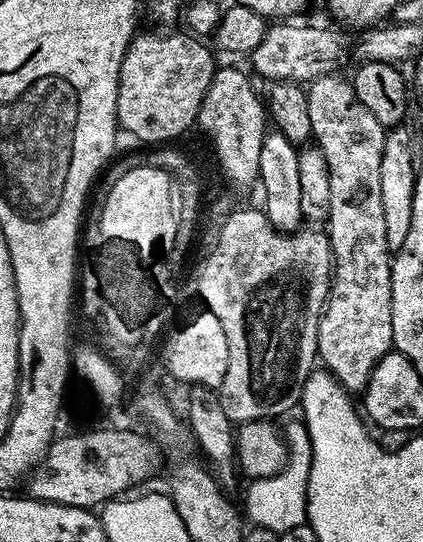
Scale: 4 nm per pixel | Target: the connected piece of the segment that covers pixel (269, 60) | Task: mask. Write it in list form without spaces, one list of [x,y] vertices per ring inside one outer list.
[[[276,23],[268,30],[264,41],[258,43],[256,50],[250,54],[252,65],[265,77],[268,83],[273,81],[294,81],[297,83],[311,83],[317,77],[331,74],[348,57],[348,39],[336,29],[319,29],[316,25],[292,25],[296,23]]]

